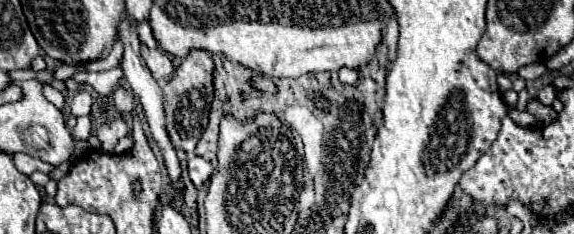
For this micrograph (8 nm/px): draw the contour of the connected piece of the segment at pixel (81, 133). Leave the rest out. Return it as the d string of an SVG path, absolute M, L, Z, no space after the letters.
M84 116L84 118L78 118L76 122L76 140L88 140L90 136L90 118Z

